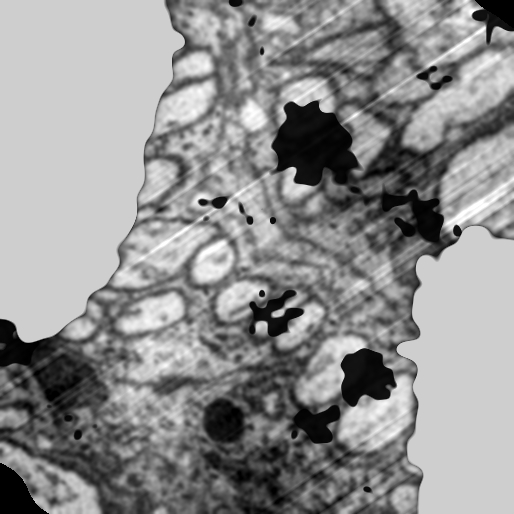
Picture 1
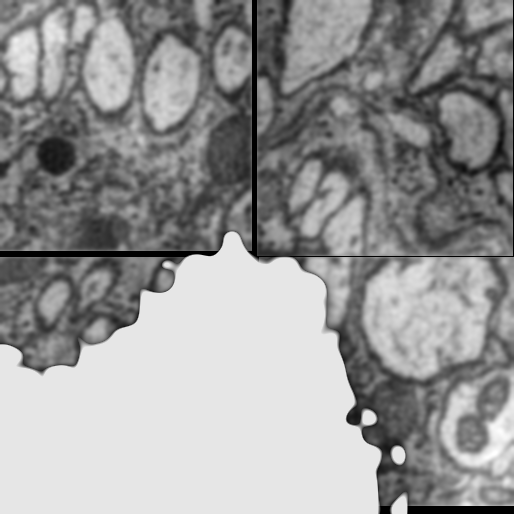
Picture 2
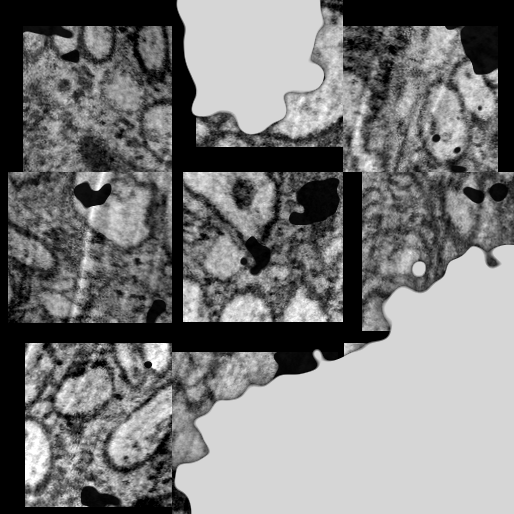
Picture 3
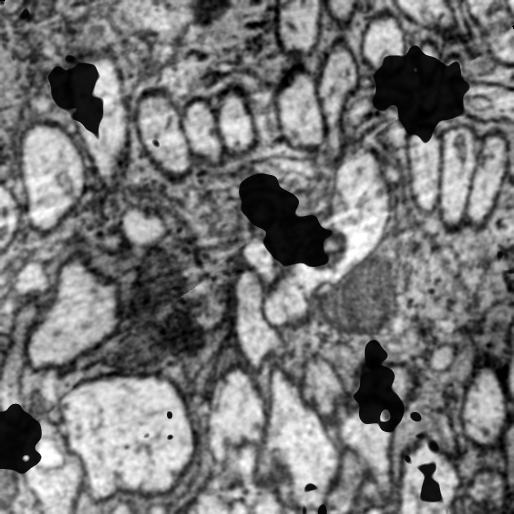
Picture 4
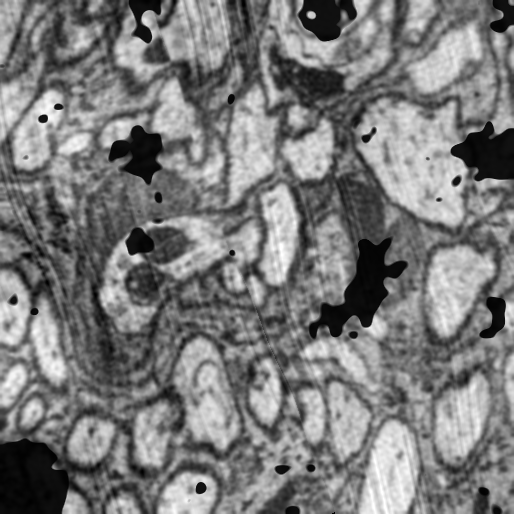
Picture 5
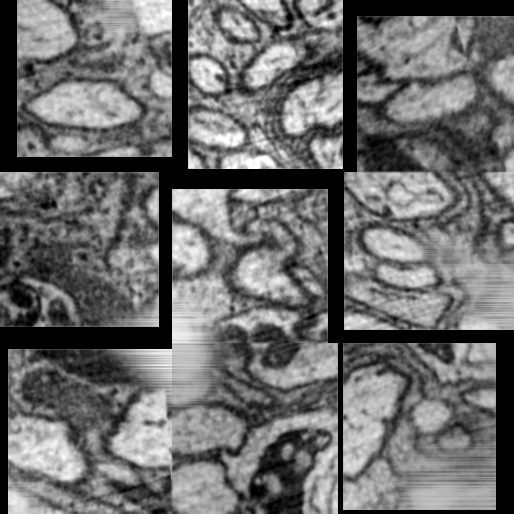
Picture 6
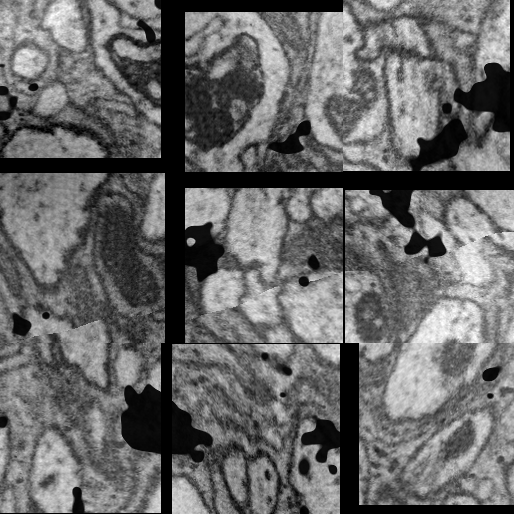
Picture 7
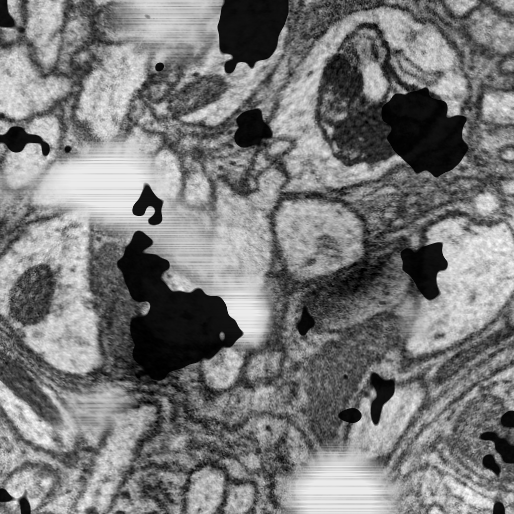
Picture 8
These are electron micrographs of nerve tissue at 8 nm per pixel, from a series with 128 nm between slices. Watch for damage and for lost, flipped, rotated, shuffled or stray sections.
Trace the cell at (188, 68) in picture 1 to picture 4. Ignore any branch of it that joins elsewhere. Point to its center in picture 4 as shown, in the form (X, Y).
(459, 147)

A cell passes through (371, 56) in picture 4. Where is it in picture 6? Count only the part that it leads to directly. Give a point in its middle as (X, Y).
(208, 74)

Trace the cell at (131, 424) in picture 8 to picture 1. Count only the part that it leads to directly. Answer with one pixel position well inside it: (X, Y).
(215, 260)

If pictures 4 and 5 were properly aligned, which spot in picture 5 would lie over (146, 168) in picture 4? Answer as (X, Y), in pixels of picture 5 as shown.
(365, 364)

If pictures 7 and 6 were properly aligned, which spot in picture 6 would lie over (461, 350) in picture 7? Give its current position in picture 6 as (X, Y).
(314, 89)

